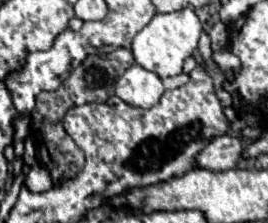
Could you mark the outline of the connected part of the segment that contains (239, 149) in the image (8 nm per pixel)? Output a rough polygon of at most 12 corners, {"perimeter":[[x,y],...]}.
{"perimeter":[[239,136],[213,138],[199,152],[199,166],[215,172],[237,168]]}

